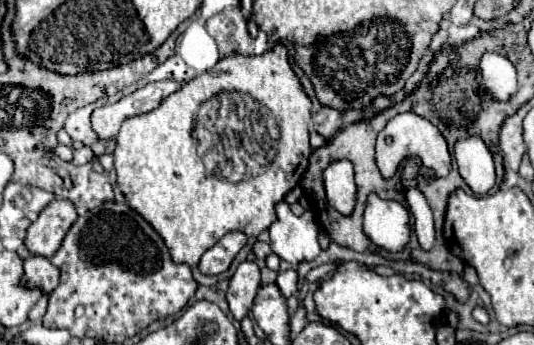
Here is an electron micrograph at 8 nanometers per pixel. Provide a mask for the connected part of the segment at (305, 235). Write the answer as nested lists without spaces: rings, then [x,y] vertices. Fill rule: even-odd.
[[[285,201],[277,205],[277,221],[269,227],[269,233],[271,251],[291,265],[313,261],[321,251],[317,243],[319,225],[315,223],[315,215],[305,211],[301,217],[297,217],[291,213]]]

